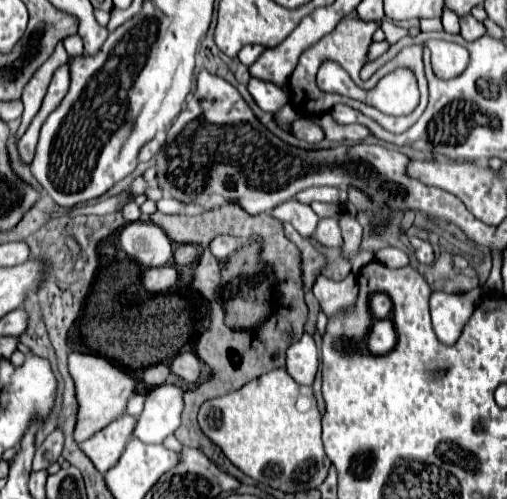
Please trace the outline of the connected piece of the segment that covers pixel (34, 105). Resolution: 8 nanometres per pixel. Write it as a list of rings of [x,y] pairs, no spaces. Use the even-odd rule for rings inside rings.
[[[58,43],[56,49],[54,49],[54,53],[52,53],[52,57],[34,73],[34,77],[30,79],[30,83],[24,87],[24,93],[22,93],[24,113],[22,113],[22,123],[20,123],[18,131],[16,131],[16,139],[20,139],[20,137],[26,133],[30,121],[32,121],[34,115],[40,111],[40,103],[42,103],[42,99],[44,99],[44,95],[46,95],[46,89],[48,89],[48,85],[50,85],[52,73],[54,73],[60,65],[64,65],[66,61],[68,61],[68,53],[66,53],[64,45]]]

